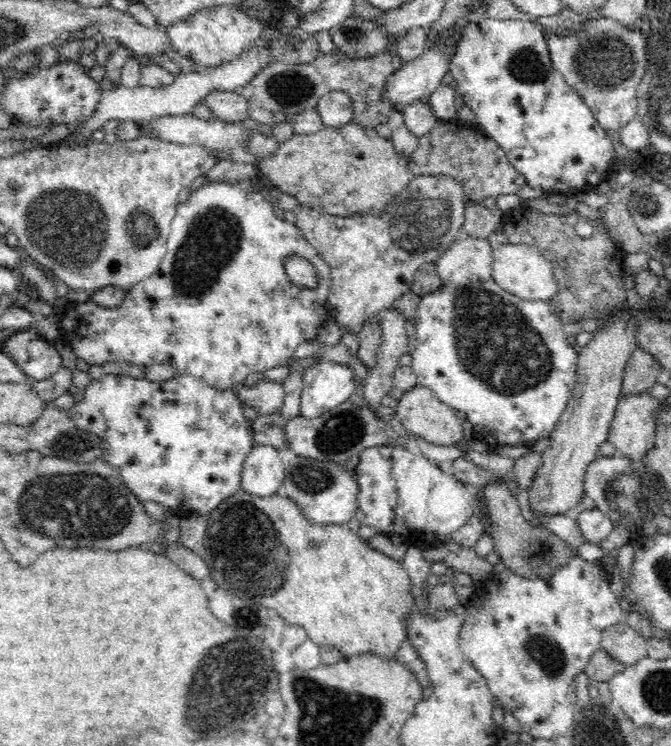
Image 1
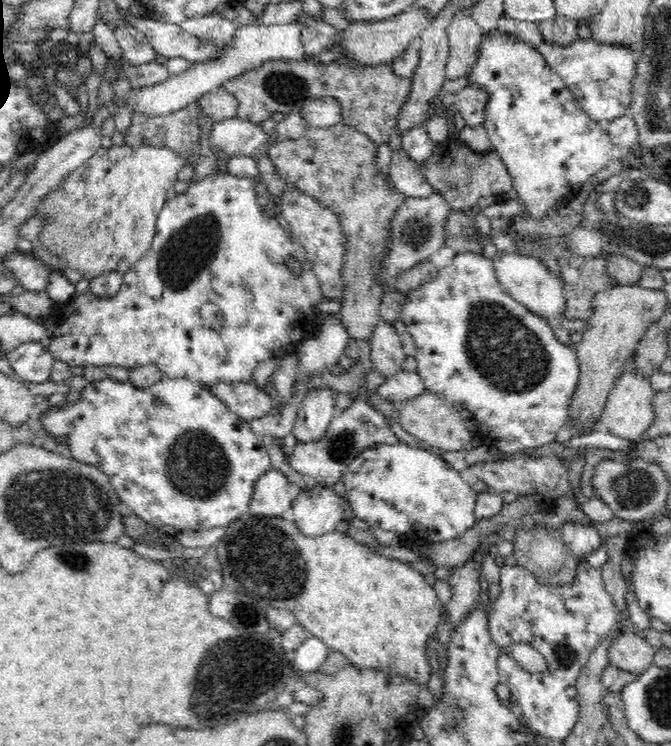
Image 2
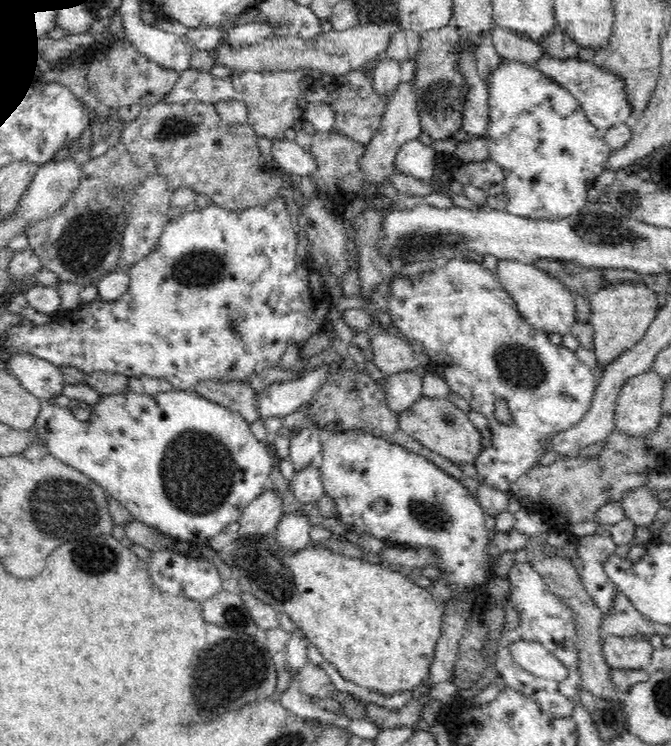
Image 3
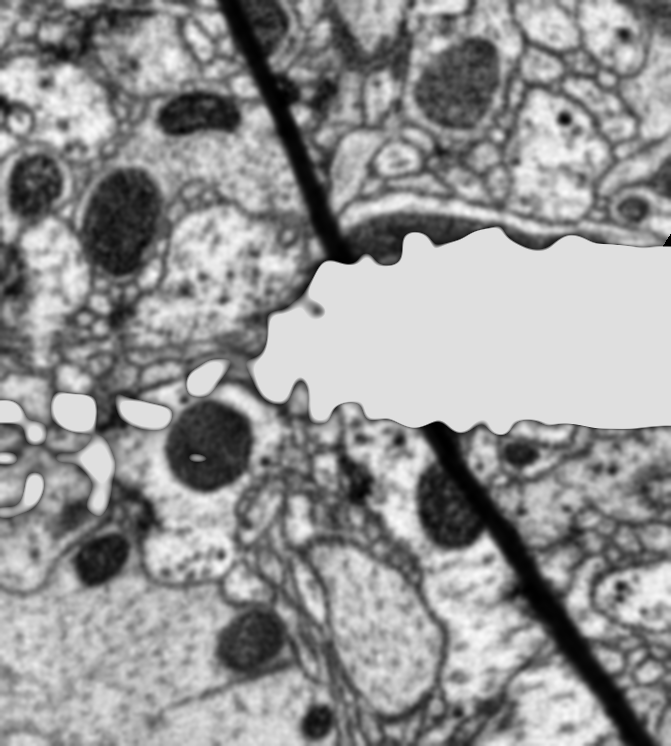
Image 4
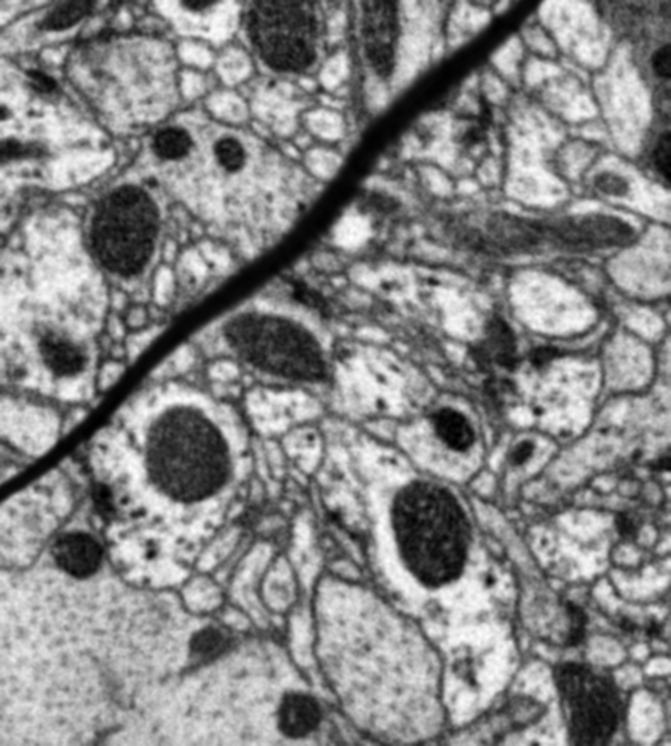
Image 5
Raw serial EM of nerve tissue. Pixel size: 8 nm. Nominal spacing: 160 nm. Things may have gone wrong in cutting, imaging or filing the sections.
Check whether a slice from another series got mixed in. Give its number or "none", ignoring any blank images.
none

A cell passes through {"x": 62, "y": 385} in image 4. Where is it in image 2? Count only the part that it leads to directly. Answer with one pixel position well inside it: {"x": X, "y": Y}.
{"x": 32, "y": 362}

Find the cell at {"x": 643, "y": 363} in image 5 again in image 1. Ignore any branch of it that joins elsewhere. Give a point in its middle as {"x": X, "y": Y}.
{"x": 633, "y": 431}

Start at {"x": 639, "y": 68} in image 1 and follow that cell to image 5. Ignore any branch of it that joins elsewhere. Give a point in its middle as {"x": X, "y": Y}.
{"x": 557, "y": 90}

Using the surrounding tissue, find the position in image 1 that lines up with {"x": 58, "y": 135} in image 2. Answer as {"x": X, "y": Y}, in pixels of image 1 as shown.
{"x": 54, "y": 135}

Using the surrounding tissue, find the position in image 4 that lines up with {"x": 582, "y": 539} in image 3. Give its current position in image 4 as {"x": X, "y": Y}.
{"x": 551, "y": 553}

